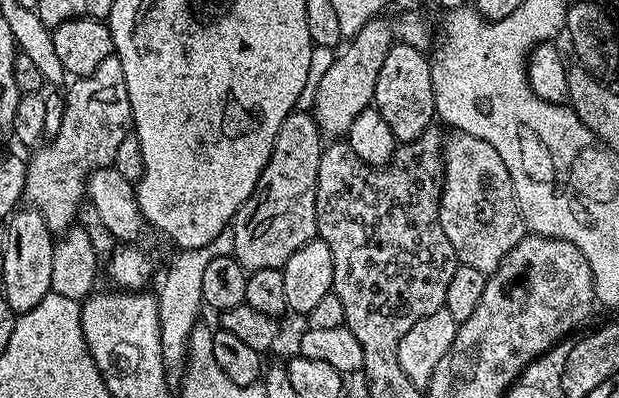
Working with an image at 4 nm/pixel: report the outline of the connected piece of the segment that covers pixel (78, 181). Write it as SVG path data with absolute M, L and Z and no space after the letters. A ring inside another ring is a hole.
M113 55L105 59L105 63L97 67L97 71L93 71L88 77L78 78L74 84L75 86L69 91L66 90L65 93L61 131L57 131L55 137L40 144L32 152L36 153L27 161L27 174L23 188L26 204L35 209L41 215L41 219L45 219L53 235L62 235L76 224L75 216L78 215L79 208L85 205L88 177L99 169L108 168L114 162L117 147L121 147L121 139L128 137L133 129L125 71L121 71L118 57Z

